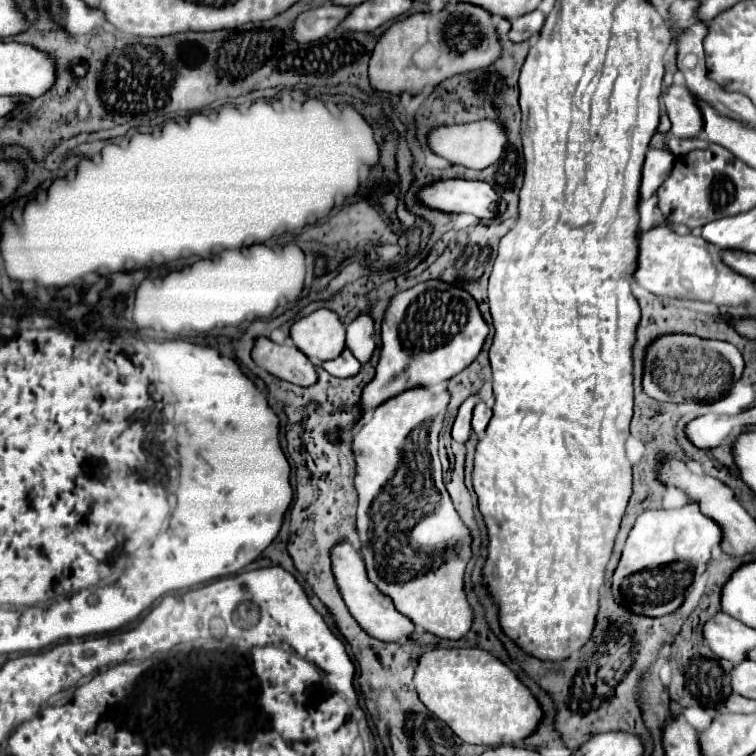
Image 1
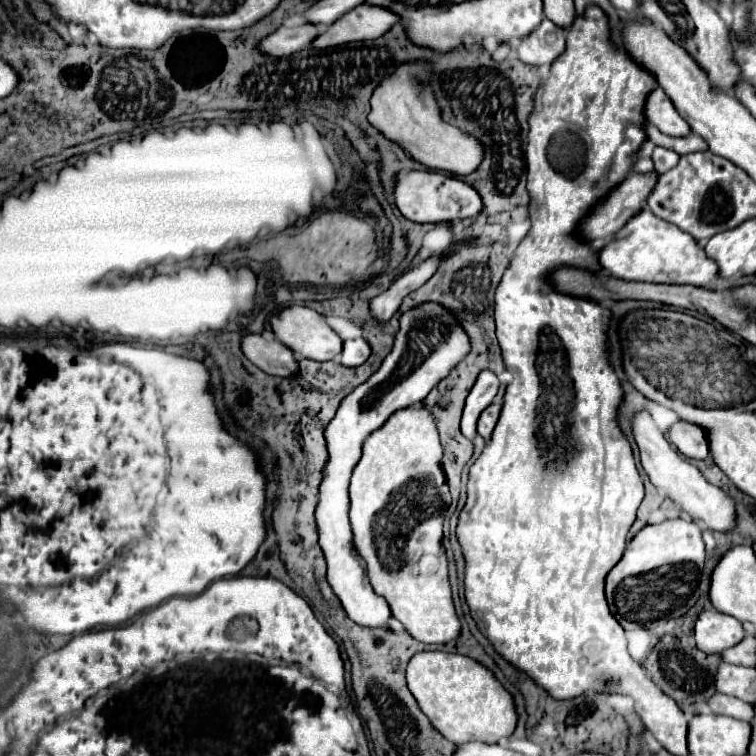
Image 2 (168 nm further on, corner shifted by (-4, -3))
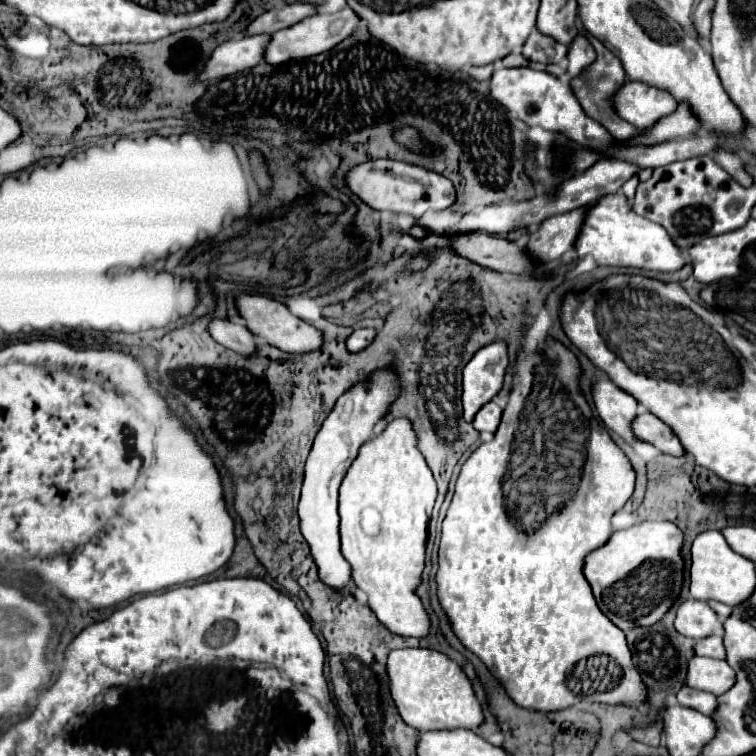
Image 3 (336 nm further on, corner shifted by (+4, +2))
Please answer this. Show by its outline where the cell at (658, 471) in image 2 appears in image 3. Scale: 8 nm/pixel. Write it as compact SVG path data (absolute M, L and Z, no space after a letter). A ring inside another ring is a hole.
M598 374L592 384L592 398L598 416L610 430L620 434L632 446L640 444L640 440L636 440L630 430L632 416L638 414L638 402L632 396L624 394L616 384Z

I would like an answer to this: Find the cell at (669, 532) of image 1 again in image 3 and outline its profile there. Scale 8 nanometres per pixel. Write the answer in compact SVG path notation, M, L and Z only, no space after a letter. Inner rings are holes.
M668 520L642 522L614 532L604 546L592 550L584 558L582 574L592 588L598 608L612 622L624 618L638 626L656 624L680 594L684 576L680 546L682 532Z

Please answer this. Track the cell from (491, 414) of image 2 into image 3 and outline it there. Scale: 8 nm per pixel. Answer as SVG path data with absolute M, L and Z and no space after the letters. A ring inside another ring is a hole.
M488 402L484 408L478 410L472 424L478 432L484 432L484 430L496 432L496 428L500 424L500 418L502 418L502 408L496 402Z

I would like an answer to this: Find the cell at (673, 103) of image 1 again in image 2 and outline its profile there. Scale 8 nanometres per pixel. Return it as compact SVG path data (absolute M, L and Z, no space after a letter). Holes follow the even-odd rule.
M656 87L648 95L646 113L648 113L648 121L652 125L656 125L664 135L686 137L690 133L690 125L680 117L674 103L668 101L668 95L660 87Z

